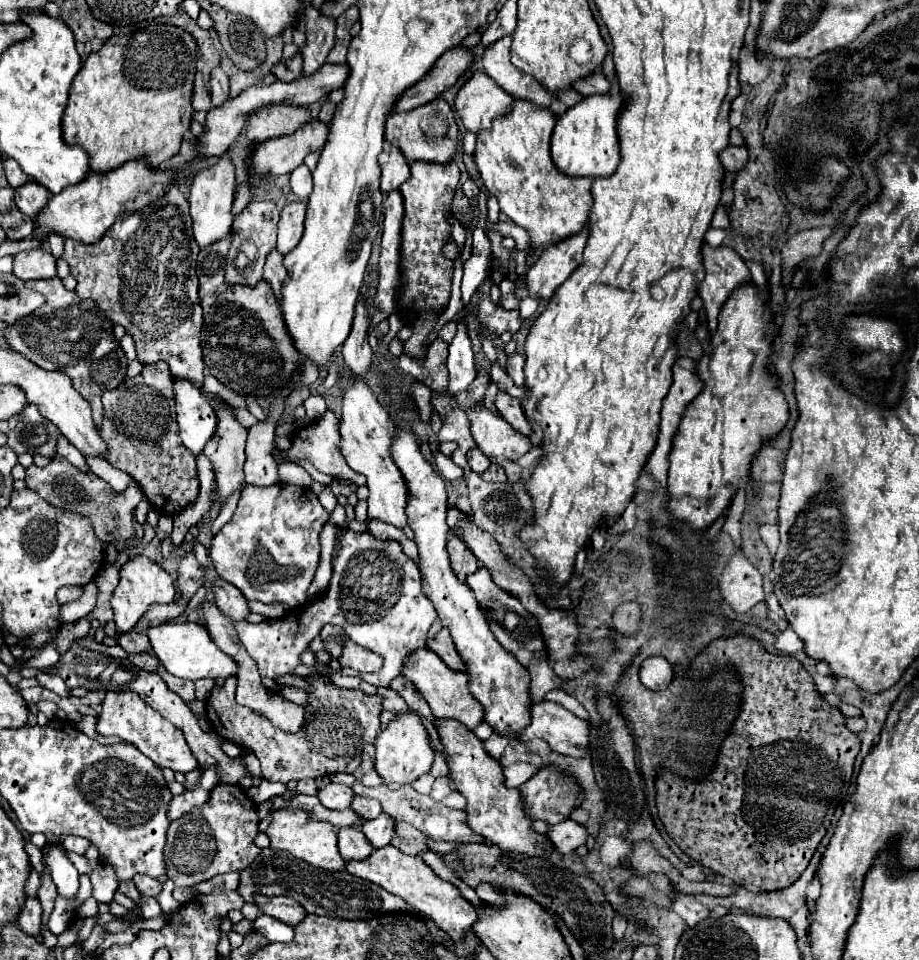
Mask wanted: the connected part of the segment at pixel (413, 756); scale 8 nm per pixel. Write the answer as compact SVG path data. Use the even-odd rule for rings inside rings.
M405 711L397 713L391 723L377 735L375 739L375 771L383 777L385 783L399 783L399 785L411 785L421 775L429 773L433 767L435 753L431 749L431 739L421 723L421 717L417 711Z

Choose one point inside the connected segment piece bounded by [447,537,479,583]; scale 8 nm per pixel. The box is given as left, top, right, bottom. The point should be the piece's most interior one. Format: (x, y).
(463, 561)

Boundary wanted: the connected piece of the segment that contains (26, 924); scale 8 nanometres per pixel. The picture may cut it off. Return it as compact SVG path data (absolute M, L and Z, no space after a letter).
M27 897L27 903L21 909L21 915L17 919L17 925L25 933L29 933L31 937L37 937L41 933L41 905L39 905L37 899L29 899Z

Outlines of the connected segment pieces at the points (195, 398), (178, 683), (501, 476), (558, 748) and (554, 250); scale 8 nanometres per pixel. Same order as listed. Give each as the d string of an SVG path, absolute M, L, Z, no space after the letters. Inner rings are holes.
M179 379L175 381L175 399L177 399L177 423L183 445L193 453L199 455L205 449L217 431L217 415L205 403L199 387L193 383Z
M160 662L157 667L157 673L163 677L163 681L167 683L167 687L169 687L171 691L175 691L183 701L195 701L195 689L193 689L193 683L183 681L183 679L177 679L177 677L173 677L173 675L169 677L169 673L167 673L167 670Z
M493 463L493 465L481 475L481 479L485 479L485 481L507 481L507 475L505 475L505 469L503 469L501 465Z
M537 701L531 707L531 723L521 731L519 741L545 739L555 753L575 759L589 757L591 723L579 719L559 703Z
M587 227L581 233L565 239L565 243L557 243L557 247L549 247L549 251L539 255L539 259L527 271L527 291L531 299L547 301L555 293L555 289L581 263L585 241Z

